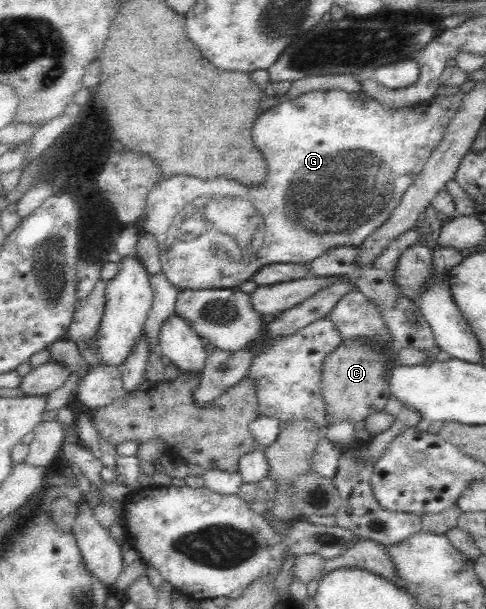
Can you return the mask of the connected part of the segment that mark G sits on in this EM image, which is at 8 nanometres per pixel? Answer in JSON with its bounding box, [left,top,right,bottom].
[142,90,466,290]

